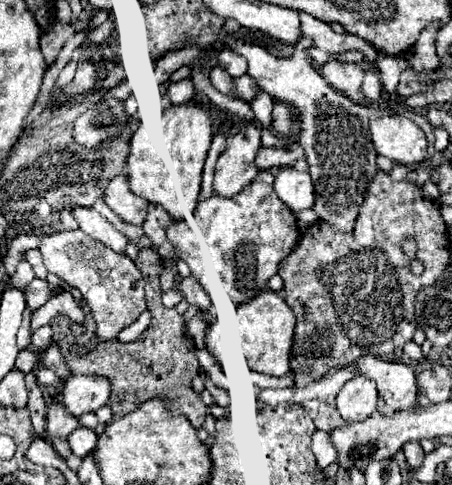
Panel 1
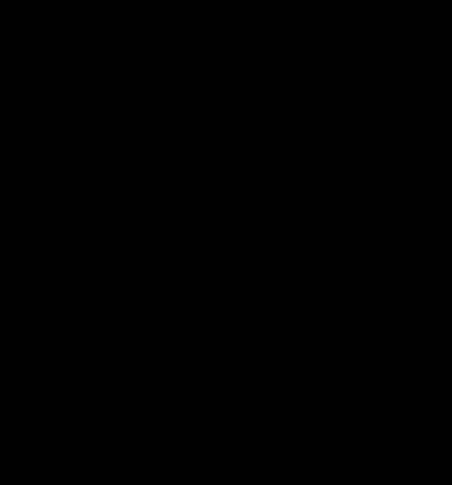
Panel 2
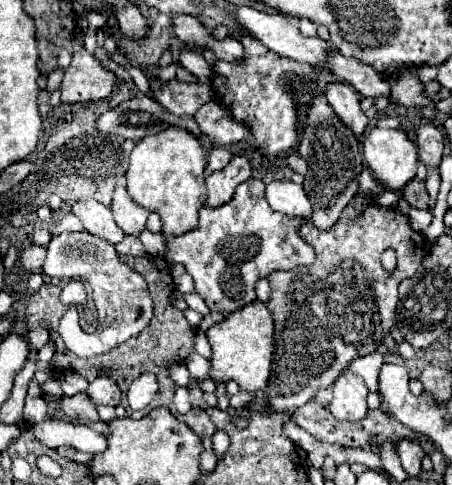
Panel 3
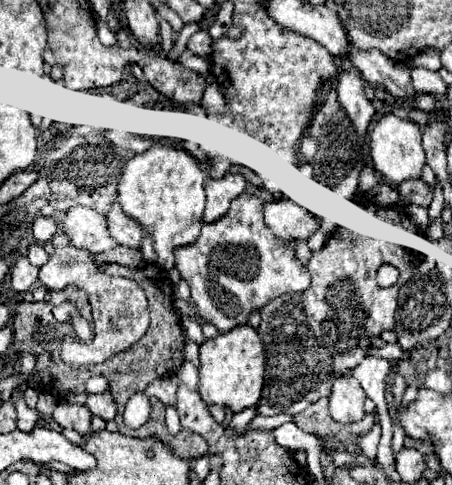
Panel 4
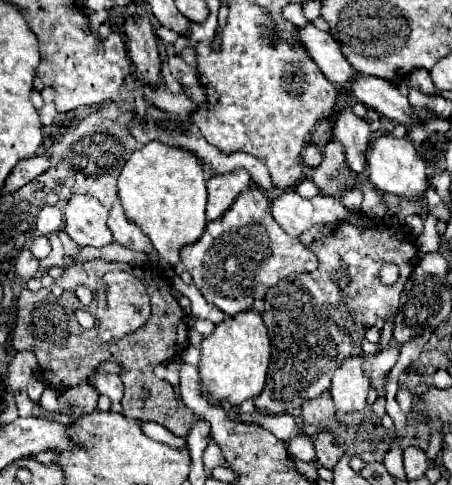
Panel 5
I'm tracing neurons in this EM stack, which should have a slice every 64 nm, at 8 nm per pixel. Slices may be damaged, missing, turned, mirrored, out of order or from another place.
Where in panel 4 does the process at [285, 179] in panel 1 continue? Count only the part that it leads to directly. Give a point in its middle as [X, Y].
[286, 219]

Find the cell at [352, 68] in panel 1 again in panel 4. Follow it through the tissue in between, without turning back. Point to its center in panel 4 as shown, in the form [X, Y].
[350, 86]

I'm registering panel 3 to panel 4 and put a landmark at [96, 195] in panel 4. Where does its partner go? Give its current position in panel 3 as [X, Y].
[99, 186]

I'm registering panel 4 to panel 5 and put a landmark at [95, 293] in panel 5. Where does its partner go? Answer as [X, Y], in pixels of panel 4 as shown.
[91, 304]

